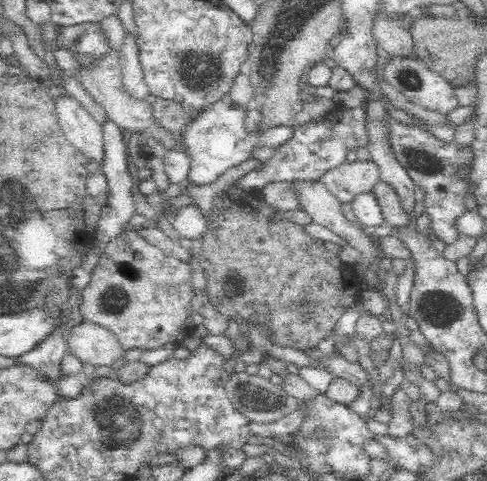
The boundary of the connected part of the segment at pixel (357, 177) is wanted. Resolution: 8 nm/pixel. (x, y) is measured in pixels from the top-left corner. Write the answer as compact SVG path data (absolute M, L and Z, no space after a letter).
M357 160L328 172L322 182L334 200L352 204L357 196L370 192L378 179L379 172L373 162Z

